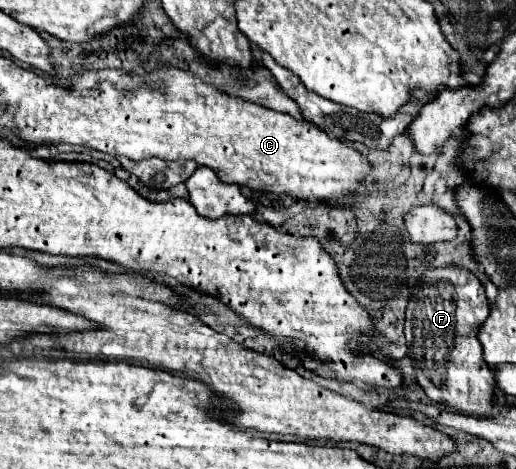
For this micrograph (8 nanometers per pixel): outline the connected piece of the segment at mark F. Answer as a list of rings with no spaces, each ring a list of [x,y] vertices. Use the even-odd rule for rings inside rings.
[[[460,266],[434,268],[418,280],[406,308],[408,358],[416,368],[416,380],[434,402],[446,402],[456,412],[488,416],[494,408],[496,380],[482,360],[478,330],[488,318],[490,308],[482,284],[474,274]]]

